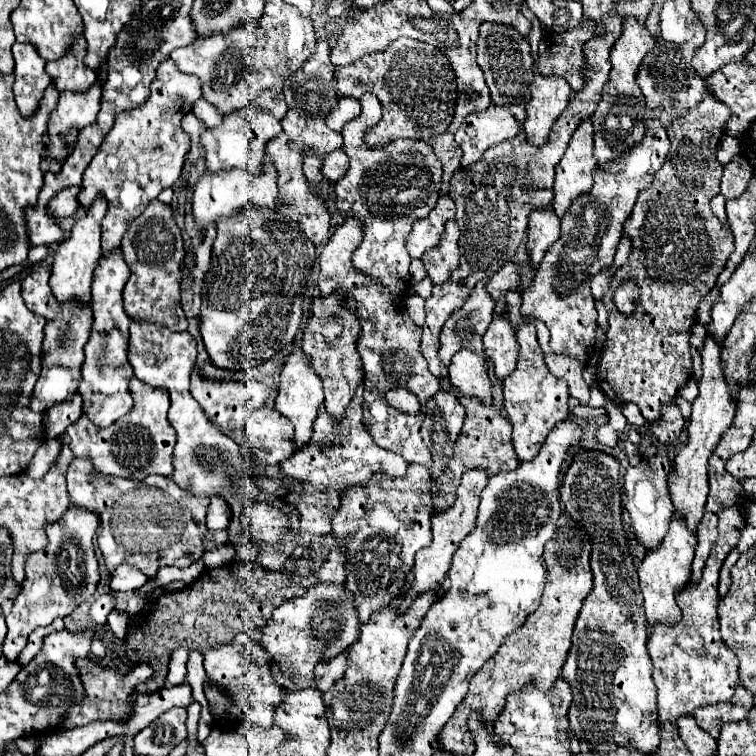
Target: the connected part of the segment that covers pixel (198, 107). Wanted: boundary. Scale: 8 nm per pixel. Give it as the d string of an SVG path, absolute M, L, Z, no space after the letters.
M207 99L197 101L197 103L193 105L193 113L199 115L199 119L201 119L207 127L217 127L217 123L221 123L221 113L219 113L219 109L217 109L213 103L209 103Z

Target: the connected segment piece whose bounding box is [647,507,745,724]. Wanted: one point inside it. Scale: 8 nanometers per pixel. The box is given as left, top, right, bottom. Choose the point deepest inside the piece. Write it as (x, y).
(693, 668)

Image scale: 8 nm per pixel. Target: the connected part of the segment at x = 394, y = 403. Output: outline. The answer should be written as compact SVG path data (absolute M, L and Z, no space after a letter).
M405 389L389 391L387 393L387 401L389 401L391 407L395 407L395 409L399 409L403 413L411 413L411 415L419 413L419 399L413 393L405 391Z

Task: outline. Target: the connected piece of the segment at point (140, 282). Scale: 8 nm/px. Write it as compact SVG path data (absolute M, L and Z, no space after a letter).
M153 199L145 207L145 211L127 227L121 241L121 251L131 269L131 277L123 291L127 315L141 321L145 319L153 323L165 323L165 327L169 327L171 331L185 331L187 319L181 309L179 289L179 283L183 279L181 261L185 257L185 241L173 217L173 207L169 203Z

